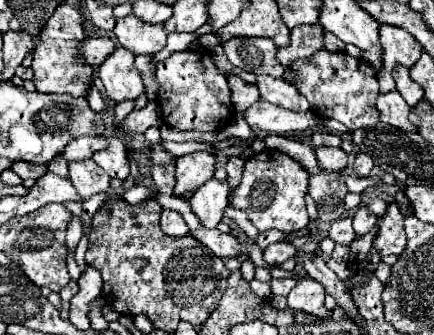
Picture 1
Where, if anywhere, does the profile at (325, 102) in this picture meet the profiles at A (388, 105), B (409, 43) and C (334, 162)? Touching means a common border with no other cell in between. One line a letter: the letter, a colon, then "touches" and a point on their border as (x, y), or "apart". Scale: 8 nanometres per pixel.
A: touches (376, 108)
B: touches (378, 82)
C: apart

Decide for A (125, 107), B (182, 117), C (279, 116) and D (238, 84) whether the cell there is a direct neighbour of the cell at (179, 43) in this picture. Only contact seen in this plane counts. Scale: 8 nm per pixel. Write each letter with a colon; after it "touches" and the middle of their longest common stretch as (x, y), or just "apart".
A: apart
B: touches (170, 55)
C: apart
D: apart

